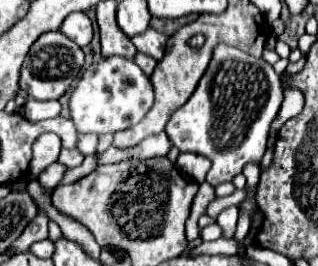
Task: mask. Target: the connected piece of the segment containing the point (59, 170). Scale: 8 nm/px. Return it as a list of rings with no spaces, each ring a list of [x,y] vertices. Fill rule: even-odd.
[[[52,164],[52,166],[48,166],[48,168],[38,176],[38,182],[44,184],[44,188],[54,188],[54,186],[62,180],[64,172],[66,172],[64,166],[60,166],[60,164]]]

